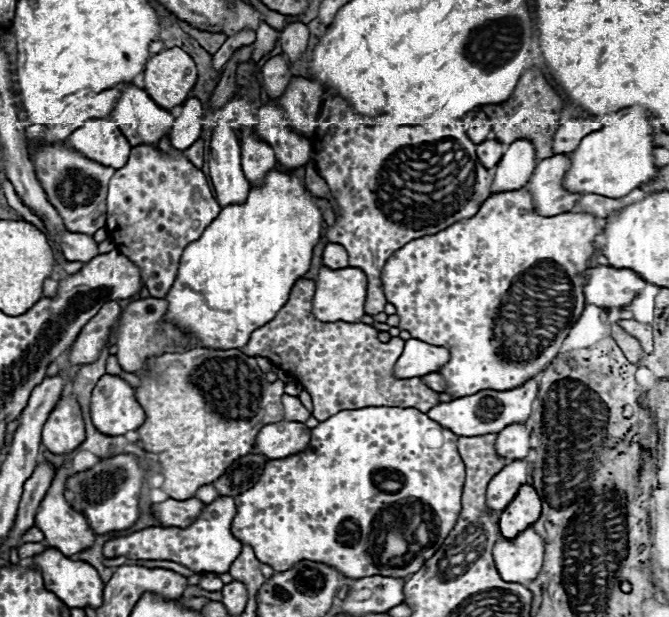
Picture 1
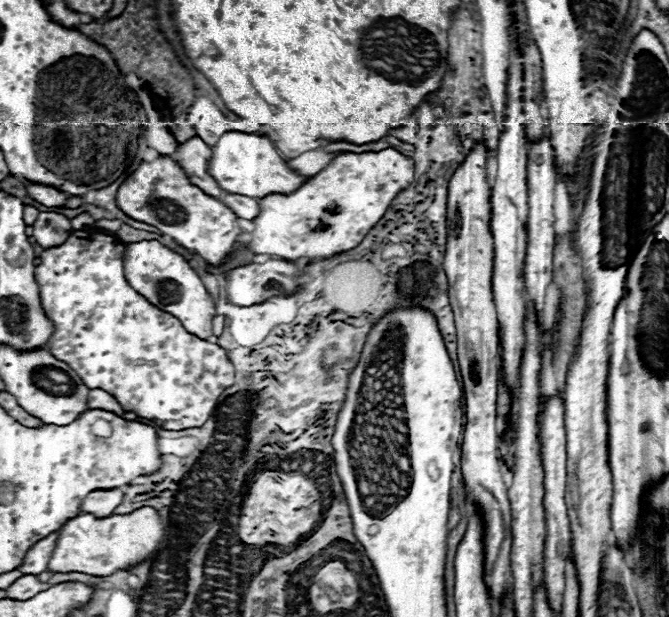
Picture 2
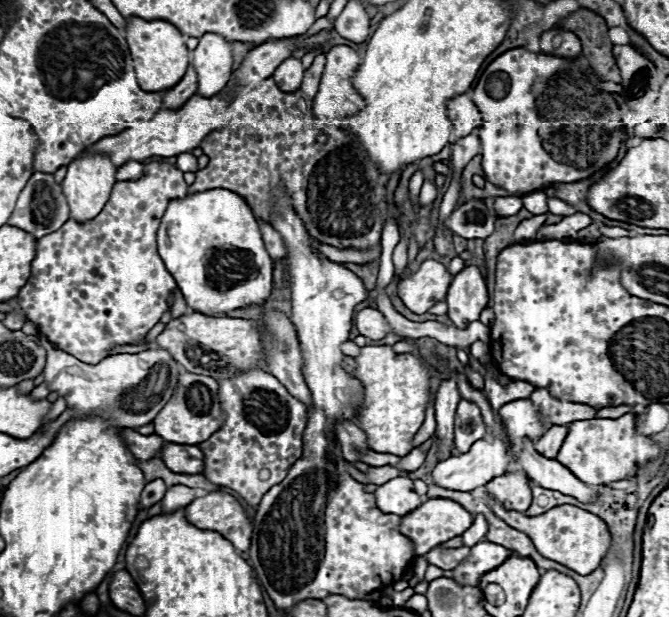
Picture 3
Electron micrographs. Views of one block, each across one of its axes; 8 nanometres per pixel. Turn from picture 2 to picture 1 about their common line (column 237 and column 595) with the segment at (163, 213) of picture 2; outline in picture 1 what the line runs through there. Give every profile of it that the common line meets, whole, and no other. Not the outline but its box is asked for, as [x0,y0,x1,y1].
[382,188,602,396]

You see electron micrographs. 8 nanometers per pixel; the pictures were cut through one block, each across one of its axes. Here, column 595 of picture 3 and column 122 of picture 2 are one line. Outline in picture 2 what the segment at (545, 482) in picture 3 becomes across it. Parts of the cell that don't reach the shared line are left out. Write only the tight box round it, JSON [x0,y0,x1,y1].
[82,488,124,518]

